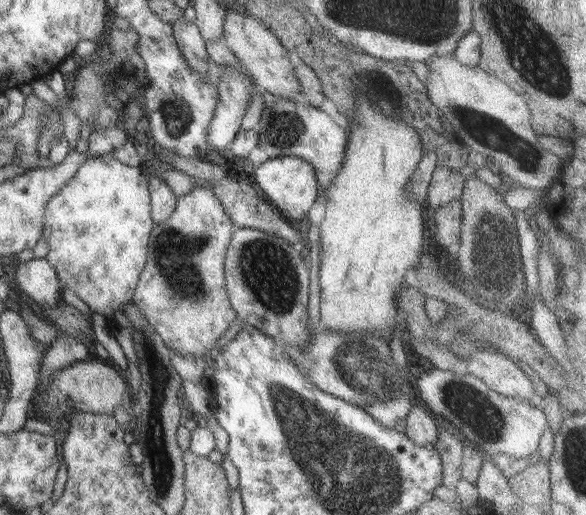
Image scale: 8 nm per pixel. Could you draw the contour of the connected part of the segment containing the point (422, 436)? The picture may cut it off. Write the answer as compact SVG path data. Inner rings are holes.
M412 400L407 421L407 435L417 446L434 446L438 439L437 418L426 408L426 405Z

